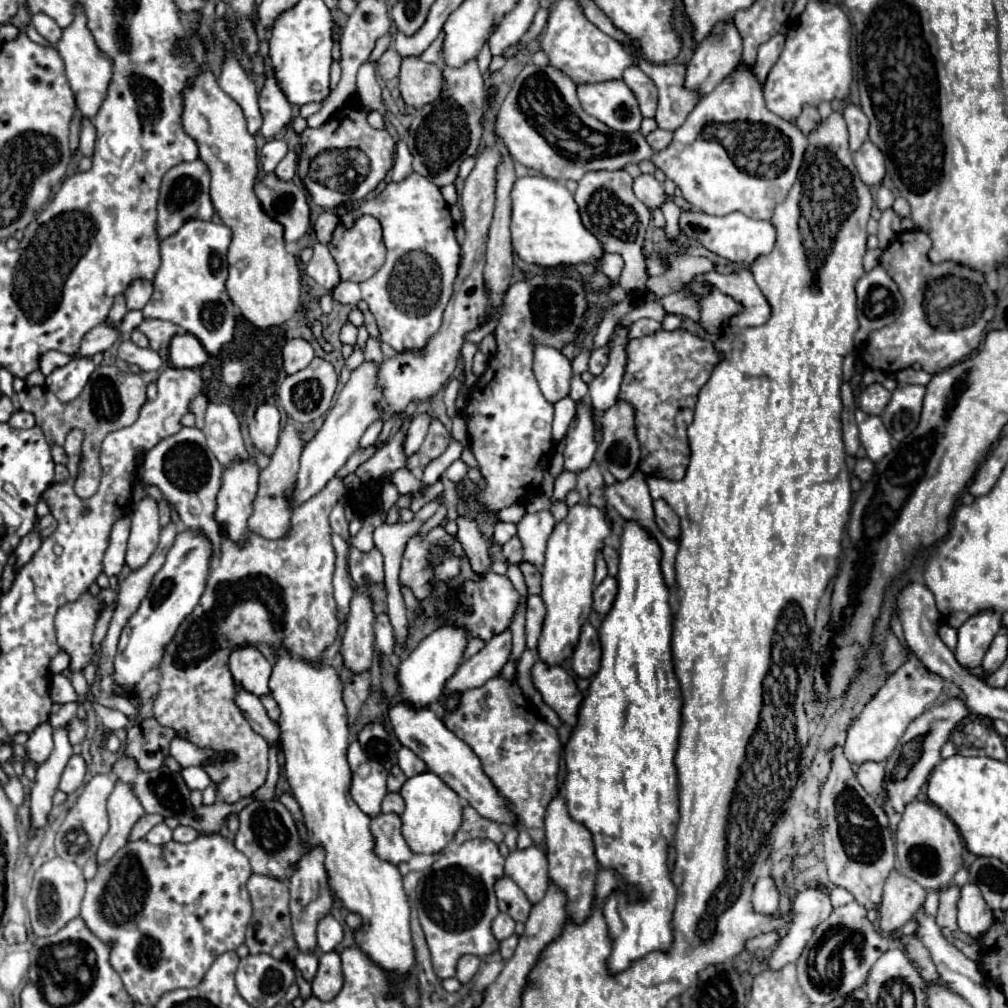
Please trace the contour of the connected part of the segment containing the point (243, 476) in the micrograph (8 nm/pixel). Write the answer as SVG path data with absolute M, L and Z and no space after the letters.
M253 460L237 462L223 470L223 484L217 494L215 520L233 542L243 542L249 532L247 520L253 512L259 468Z

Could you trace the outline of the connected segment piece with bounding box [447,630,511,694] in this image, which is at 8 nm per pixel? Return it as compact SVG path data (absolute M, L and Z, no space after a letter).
M511 630L495 634L475 656L465 660L447 682L447 692L465 692L483 686L489 678L497 676L511 654Z

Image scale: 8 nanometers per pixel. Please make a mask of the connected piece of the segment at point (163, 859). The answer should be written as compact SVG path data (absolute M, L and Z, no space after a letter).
M213 834L213 836L199 836L195 838L191 844L179 844L175 842L175 854L173 852L165 852L163 846L153 846L147 840L137 840L137 842L127 842L109 862L101 864L95 878L87 882L87 892L83 898L83 906L81 906L81 918L87 924L87 928L101 940L111 944L111 966L115 968L115 972L121 976L125 990L129 992L129 996L133 998L133 1002L137 1004L149 1004L155 1006L159 1002L159 998L165 992L177 990L177 988L193 988L201 982L201 978L205 976L205 972L211 968L213 960L223 954L223 952L235 952L243 942L245 942L245 930L251 918L251 904L249 904L249 894L245 890L245 884L251 876L251 864L245 858L245 854L241 854L231 840Z

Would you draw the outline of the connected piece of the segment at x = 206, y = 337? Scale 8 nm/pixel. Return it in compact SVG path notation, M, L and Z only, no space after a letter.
M185 222L177 234L161 240L161 266L153 278L153 296L143 308L145 318L169 320L197 336L211 356L217 356L235 332L235 306L225 290L229 244L231 230L225 224Z

